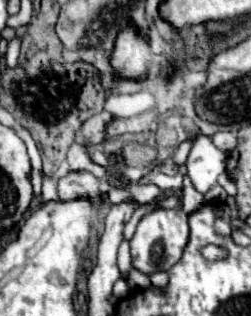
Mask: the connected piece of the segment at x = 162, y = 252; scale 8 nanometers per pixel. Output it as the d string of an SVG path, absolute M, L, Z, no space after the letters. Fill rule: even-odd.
M154 207L148 215L144 215L136 227L136 233L130 241L132 249L132 265L142 271L144 275L156 273L156 271L168 271L178 259L180 253L184 251L184 245L188 241L188 215L182 211L172 211L172 209L162 209Z

